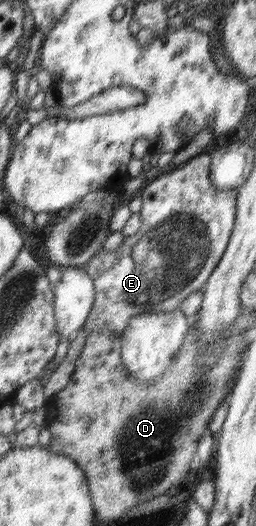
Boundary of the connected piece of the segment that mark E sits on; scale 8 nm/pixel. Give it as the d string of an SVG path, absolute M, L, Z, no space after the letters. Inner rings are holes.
M202 152L202 155L196 156L177 167L156 172L152 175L150 181L143 185L142 193L140 193L142 207L139 211L141 226L138 228L138 231L124 238L124 241L120 244L119 250L111 252L110 250L100 249L87 265L82 267L93 279L95 289L93 306L88 314L87 322L85 323L86 334L89 335L90 332L99 325L109 325L109 329L115 331L116 335L120 338L123 331L126 331L129 326L129 319L132 319L135 315L144 315L145 311L176 311L180 309L182 301L184 301L190 293L203 289L207 279L210 277L212 271L214 271L216 264L220 261L224 250L227 248L237 214L237 190L220 191L213 187L210 177L210 159L211 155L209 153Z

